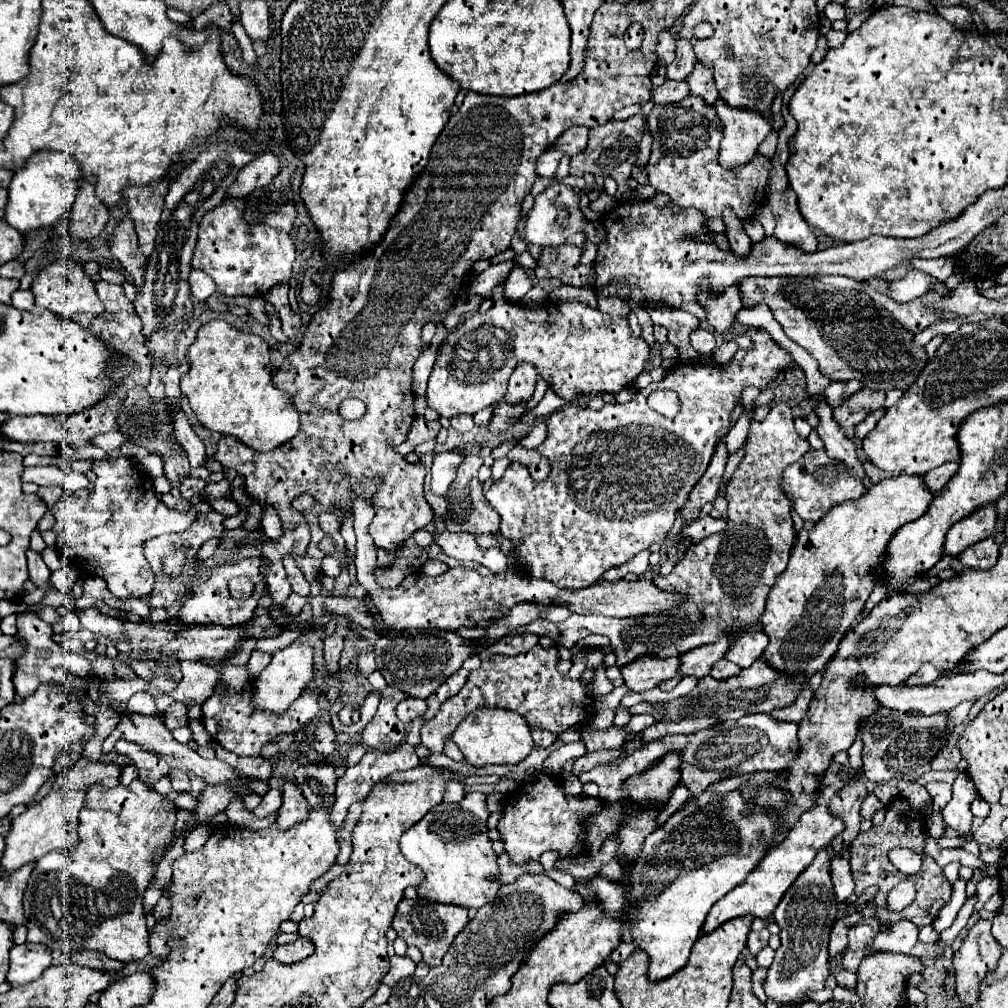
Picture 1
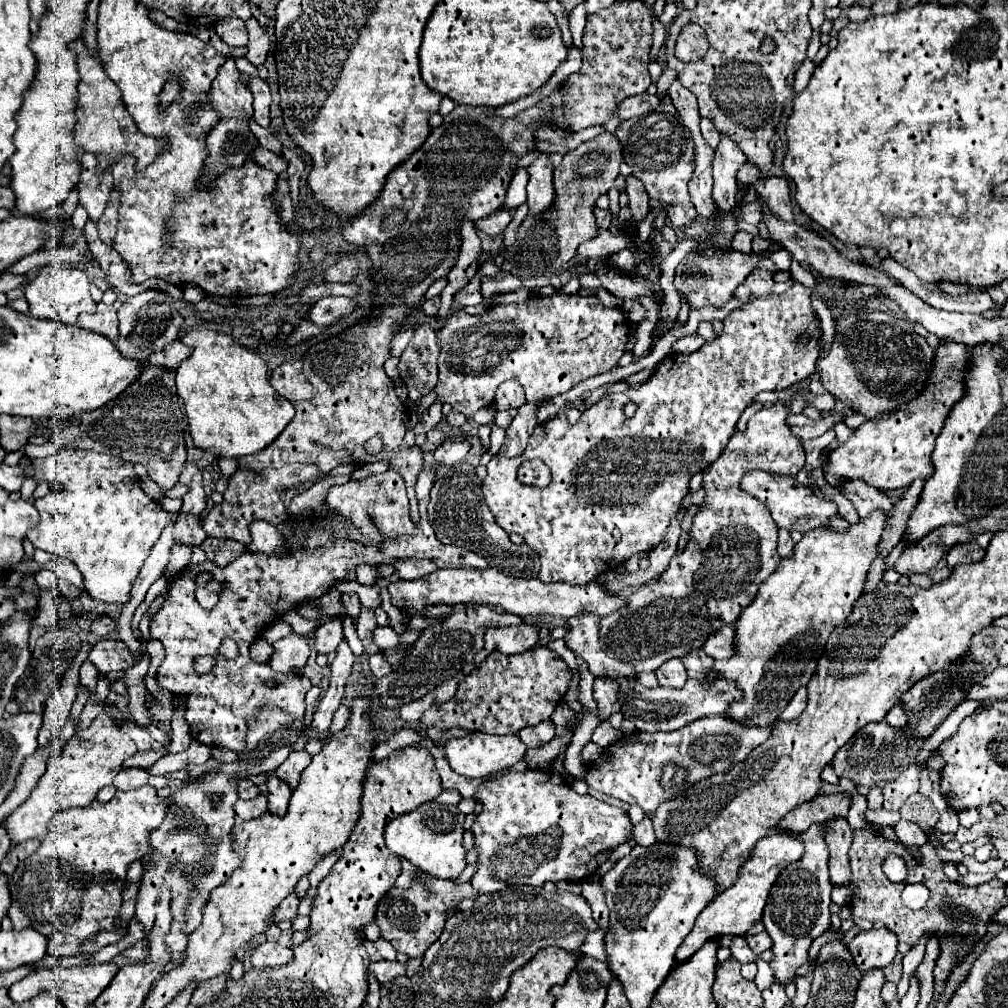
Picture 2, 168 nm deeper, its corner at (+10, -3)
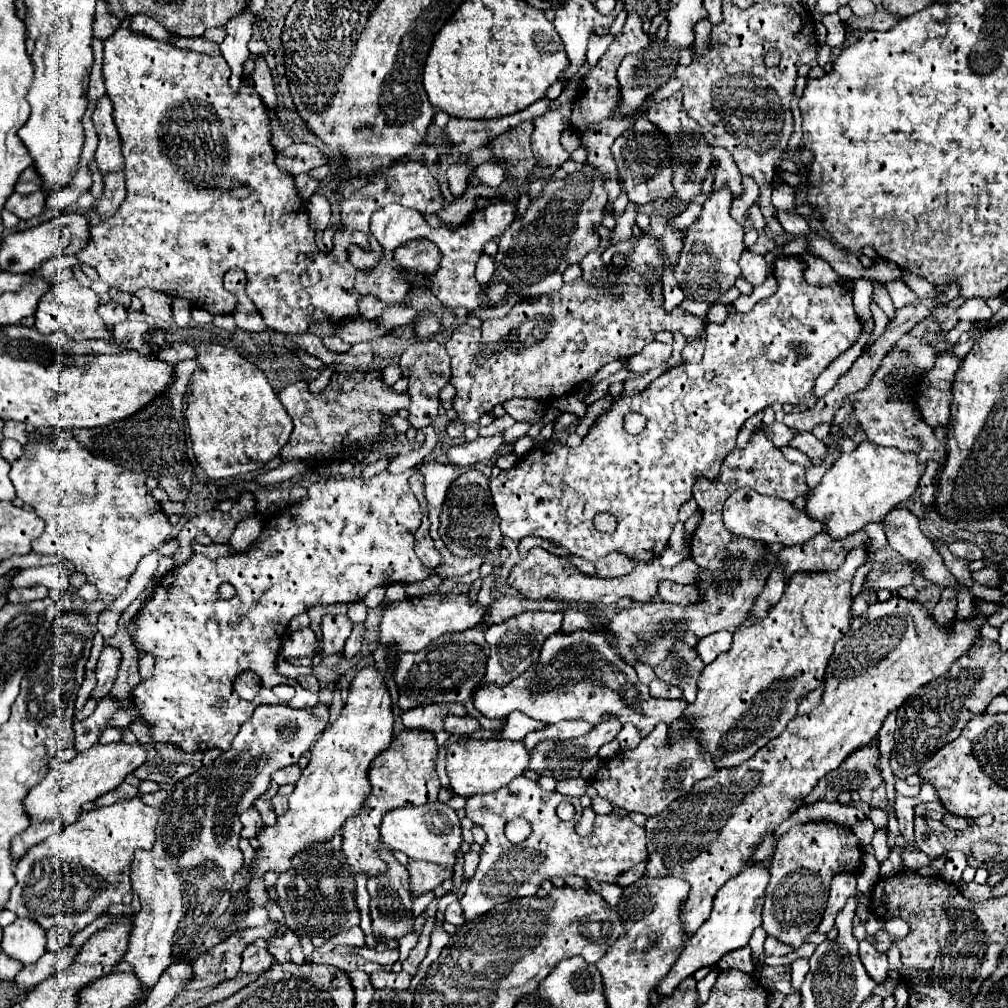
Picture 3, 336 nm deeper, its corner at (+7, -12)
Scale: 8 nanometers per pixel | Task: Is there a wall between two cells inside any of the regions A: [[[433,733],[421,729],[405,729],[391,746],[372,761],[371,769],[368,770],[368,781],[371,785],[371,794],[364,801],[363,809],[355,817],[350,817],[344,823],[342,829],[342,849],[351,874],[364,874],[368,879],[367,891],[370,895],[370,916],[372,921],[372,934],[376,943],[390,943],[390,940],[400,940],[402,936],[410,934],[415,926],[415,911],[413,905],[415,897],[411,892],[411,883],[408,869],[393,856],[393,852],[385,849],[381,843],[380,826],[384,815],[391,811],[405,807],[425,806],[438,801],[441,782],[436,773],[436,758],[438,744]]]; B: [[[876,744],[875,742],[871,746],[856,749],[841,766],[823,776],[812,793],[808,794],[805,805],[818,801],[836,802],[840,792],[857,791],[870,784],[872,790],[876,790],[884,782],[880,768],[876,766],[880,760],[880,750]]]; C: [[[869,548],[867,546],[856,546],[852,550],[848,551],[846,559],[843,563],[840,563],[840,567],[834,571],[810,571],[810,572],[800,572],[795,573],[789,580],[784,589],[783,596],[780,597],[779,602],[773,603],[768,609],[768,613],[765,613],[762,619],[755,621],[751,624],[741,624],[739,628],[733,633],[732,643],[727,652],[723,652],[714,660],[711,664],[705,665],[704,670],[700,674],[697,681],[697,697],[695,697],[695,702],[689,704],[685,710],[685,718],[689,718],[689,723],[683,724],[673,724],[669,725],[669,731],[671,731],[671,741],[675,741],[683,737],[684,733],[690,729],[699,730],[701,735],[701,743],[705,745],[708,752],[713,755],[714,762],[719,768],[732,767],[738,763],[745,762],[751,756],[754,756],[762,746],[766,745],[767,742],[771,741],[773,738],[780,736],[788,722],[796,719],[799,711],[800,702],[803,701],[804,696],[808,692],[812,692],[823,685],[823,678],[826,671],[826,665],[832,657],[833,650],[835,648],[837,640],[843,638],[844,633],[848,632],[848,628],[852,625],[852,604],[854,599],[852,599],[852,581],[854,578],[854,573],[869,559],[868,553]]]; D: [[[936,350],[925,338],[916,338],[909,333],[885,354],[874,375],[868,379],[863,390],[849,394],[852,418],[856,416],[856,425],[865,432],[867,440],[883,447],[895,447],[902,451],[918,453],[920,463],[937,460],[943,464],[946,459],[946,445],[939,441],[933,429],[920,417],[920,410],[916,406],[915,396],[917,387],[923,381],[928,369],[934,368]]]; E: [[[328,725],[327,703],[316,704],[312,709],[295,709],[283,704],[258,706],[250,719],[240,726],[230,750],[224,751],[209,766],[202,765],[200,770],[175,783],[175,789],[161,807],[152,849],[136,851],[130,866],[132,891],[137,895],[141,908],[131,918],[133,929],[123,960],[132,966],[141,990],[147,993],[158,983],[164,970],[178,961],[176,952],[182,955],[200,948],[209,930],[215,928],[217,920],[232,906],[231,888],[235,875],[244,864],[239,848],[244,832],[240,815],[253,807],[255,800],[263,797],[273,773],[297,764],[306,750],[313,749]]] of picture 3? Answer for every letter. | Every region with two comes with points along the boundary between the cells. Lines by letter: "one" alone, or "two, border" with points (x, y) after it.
A: two, border (382, 846), (379, 849), (379, 854), (387, 864), (386, 873), (368, 879)
B: one
C: one
D: one
E: one

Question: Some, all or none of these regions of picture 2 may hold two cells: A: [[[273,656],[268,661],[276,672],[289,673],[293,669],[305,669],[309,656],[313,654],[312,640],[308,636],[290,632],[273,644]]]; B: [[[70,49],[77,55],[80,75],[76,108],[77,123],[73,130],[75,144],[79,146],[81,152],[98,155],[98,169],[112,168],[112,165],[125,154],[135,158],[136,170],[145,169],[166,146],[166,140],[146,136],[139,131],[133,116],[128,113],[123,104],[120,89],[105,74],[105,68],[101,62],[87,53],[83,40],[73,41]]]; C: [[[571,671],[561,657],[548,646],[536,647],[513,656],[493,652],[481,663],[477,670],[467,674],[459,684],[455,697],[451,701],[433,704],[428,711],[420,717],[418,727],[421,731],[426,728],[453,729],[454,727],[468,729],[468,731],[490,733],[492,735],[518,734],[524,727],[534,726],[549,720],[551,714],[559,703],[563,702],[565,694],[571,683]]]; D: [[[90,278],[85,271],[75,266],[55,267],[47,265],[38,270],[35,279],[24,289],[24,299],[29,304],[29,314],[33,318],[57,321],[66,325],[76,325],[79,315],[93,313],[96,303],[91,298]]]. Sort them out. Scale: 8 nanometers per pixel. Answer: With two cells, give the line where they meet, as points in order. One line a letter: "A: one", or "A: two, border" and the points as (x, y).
A: one
B: one
C: one
D: one

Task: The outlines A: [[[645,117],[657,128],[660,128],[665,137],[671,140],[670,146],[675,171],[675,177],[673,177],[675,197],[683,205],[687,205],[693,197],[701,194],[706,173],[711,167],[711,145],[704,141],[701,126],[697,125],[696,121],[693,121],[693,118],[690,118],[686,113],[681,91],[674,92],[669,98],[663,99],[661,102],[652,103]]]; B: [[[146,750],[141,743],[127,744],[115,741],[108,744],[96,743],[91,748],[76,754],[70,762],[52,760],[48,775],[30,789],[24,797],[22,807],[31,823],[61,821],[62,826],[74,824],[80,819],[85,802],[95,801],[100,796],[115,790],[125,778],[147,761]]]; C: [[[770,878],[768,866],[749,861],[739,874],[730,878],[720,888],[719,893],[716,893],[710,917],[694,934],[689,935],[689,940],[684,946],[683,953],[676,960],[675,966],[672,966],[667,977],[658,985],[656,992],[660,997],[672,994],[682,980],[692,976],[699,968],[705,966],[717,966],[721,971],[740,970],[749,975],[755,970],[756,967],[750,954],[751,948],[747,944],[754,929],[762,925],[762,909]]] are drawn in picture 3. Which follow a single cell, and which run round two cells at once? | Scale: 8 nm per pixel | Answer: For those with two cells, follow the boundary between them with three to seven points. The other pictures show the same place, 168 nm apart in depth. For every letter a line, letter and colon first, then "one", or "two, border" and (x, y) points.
A: one
B: one
C: two, border (747, 945), (728, 951), (716, 965)

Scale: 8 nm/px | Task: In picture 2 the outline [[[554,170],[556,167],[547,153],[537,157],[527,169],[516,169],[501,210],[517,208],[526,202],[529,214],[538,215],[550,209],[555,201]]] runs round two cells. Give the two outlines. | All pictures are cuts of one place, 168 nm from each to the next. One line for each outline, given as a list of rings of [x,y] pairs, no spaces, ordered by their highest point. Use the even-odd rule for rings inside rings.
[[[546,153],[537,157],[526,170],[529,173],[526,188],[528,213],[538,215],[550,209],[555,201],[553,177],[556,167]]]
[[[525,168],[516,169],[516,173],[513,174],[513,180],[511,180],[509,188],[506,191],[504,206],[501,206],[501,210],[517,208],[519,205],[526,203],[528,182],[528,171]]]

